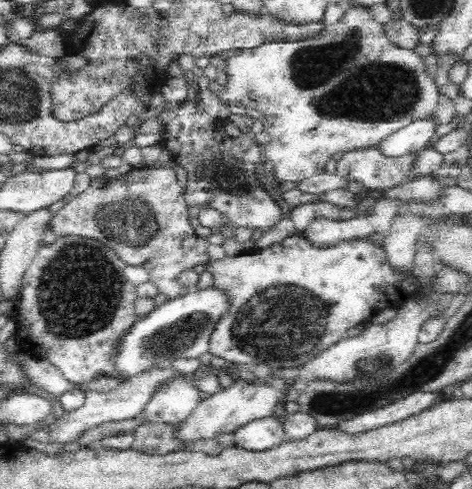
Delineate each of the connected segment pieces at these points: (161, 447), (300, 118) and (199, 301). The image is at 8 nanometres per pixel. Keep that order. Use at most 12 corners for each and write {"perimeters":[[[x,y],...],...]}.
{"perimeters":[[[142,424],[131,448],[146,456],[198,448],[200,440],[182,439],[181,424]],[[369,8],[229,56],[280,182],[430,117],[424,57]],[[212,285],[137,319],[117,376],[168,369],[209,352],[230,306]]]}

